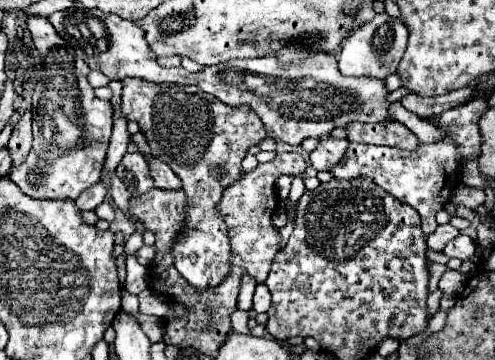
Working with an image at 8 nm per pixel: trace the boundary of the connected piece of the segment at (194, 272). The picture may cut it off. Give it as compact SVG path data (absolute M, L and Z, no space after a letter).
M124 78L122 86L124 118L140 126L152 154L180 176L188 196L186 228L174 244L174 266L196 290L218 286L226 278L230 264L226 225L216 212L216 204L222 192L240 176L240 162L248 148L260 144L266 130L252 108L230 108L194 86L154 84L138 78Z

